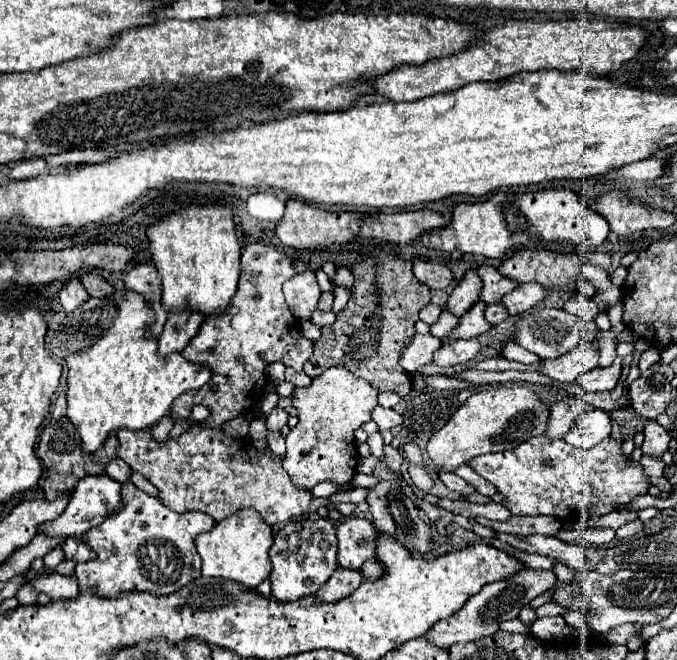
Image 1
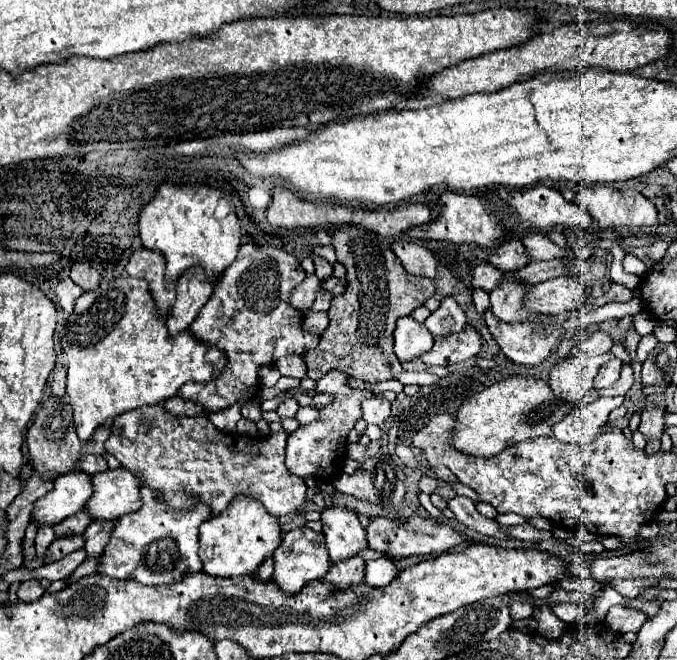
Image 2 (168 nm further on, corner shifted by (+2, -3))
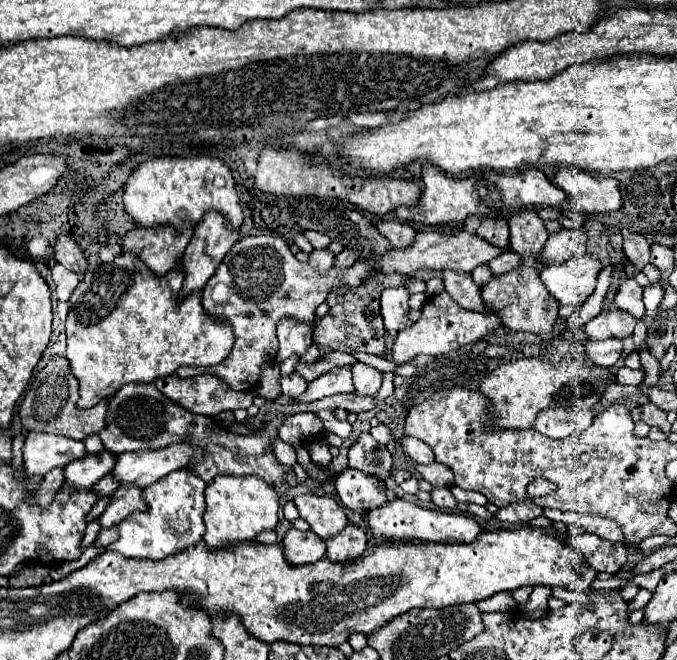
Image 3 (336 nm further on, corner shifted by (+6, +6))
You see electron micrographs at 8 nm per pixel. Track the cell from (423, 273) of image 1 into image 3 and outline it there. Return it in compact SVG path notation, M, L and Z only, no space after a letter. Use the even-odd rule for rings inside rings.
M378 220L376 222L376 228L380 230L382 236L386 236L394 248L402 250L402 248L408 248L414 244L414 238L416 238L416 232L412 226L408 224L402 224L398 220Z

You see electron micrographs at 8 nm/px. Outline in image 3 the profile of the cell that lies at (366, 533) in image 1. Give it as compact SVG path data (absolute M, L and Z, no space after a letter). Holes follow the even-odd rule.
M302 494L302 496L294 498L294 504L296 504L300 516L310 524L310 528L322 540L328 540L330 536L340 534L348 524L344 506L332 496Z

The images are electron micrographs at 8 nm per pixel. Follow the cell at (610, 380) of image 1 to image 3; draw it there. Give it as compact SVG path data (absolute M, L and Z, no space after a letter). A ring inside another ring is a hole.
M608 338L602 342L586 342L584 352L588 354L588 358L602 368L612 368L618 358L622 356L622 340L616 338Z

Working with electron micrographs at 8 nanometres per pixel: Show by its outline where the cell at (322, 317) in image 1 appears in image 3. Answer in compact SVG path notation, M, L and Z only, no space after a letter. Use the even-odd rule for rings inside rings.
M314 250L310 254L310 266L320 274L326 274L328 268L332 268L332 264L334 264L334 254L328 250Z

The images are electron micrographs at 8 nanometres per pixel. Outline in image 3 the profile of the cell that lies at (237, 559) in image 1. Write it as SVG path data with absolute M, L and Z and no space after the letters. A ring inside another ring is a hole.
M216 476L206 488L204 512L204 542L206 548L226 550L244 542L252 542L260 532L274 530L278 524L278 496L272 486L264 484L258 476Z

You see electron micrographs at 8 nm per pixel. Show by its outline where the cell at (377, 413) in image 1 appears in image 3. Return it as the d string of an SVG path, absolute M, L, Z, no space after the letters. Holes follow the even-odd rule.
M358 362L352 366L352 380L354 380L356 394L374 396L382 386L382 372L378 372L376 368L368 364Z

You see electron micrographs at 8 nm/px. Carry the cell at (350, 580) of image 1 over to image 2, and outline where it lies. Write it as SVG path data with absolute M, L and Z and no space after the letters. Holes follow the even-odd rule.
M354 555L346 561L332 563L324 579L328 583L334 583L336 587L348 587L352 583L360 583L364 575L366 575L366 561L360 555Z

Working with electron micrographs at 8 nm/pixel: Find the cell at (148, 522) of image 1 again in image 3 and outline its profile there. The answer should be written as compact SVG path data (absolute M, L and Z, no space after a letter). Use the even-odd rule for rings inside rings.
M174 470L160 478L160 482L152 484L150 488L142 490L142 498L146 502L146 510L132 512L118 524L120 538L110 544L112 552L122 554L124 558L138 558L138 560L164 560L174 556L188 546L200 544L204 536L202 514L206 510L204 500L206 484L190 470Z

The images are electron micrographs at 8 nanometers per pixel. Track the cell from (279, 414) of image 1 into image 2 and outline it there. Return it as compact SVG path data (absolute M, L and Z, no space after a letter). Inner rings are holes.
M286 397L286 399L278 405L276 411L278 411L280 417L294 417L296 411L298 411L298 407L300 407L300 405L298 405L298 401L296 401L294 397Z

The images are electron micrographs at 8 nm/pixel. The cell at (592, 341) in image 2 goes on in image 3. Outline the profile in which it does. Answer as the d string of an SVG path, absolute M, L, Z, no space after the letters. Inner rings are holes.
M606 310L588 322L584 332L586 338L592 342L606 338L624 338L632 334L636 322L638 320L624 310Z

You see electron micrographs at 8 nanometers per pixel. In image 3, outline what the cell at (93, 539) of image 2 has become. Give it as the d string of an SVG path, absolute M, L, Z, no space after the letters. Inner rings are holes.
M120 486L112 498L106 510L96 518L102 528L112 528L118 522L122 522L130 512L144 510L144 500L140 498L140 488L136 486Z

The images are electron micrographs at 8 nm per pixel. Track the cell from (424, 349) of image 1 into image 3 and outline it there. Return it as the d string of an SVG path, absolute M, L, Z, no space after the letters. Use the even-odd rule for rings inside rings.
M386 288L382 292L382 318L384 318L384 326L390 334L398 334L406 328L412 326L410 318L408 318L408 290L406 288Z

